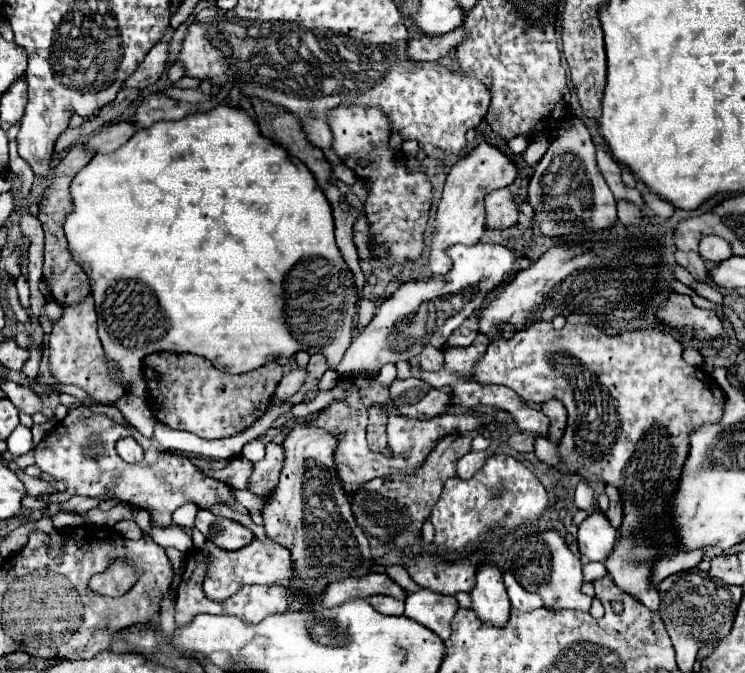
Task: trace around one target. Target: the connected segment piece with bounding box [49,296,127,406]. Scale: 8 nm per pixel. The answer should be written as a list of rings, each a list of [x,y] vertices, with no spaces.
[[[85,298],[81,304],[65,308],[63,316],[53,324],[49,336],[49,372],[57,384],[75,384],[83,388],[99,404],[117,404],[117,400],[127,392],[119,380],[119,368],[105,356],[103,344],[97,336],[97,314],[93,308],[93,298]]]

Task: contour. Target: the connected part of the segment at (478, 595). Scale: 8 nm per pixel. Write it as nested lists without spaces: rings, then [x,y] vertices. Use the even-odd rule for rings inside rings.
[[[485,564],[477,570],[477,584],[471,592],[473,610],[479,620],[489,626],[505,626],[509,620],[511,602],[507,598],[507,590],[503,586],[503,574],[497,566]]]

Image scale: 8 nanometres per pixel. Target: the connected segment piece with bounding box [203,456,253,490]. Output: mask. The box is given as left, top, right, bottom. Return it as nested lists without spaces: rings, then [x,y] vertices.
[[[239,456],[229,460],[229,464],[223,470],[203,470],[203,472],[207,472],[207,476],[213,476],[237,490],[247,490],[251,486],[249,478],[253,472],[253,464],[247,458]]]

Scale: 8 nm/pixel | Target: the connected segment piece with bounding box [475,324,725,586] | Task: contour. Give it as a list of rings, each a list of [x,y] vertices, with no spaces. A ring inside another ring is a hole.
[[[533,324],[533,328],[525,328],[525,332],[519,332],[517,336],[513,336],[511,340],[495,340],[487,346],[487,352],[483,356],[483,362],[477,366],[475,374],[479,378],[479,382],[487,382],[487,384],[503,384],[509,386],[511,390],[515,390],[525,402],[535,402],[539,404],[539,398],[555,398],[559,402],[563,402],[565,410],[567,410],[567,428],[565,434],[559,442],[557,454],[559,454],[559,464],[557,470],[561,474],[579,474],[587,484],[595,484],[595,482],[603,482],[603,484],[611,484],[619,490],[621,502],[623,502],[623,524],[619,528],[623,538],[633,536],[637,530],[643,530],[647,534],[651,534],[657,542],[657,560],[651,566],[651,576],[649,582],[653,586],[657,586],[661,580],[665,580],[667,576],[681,572],[681,570],[691,570],[695,568],[701,558],[705,548],[695,548],[695,550],[687,550],[679,536],[673,532],[671,526],[671,500],[673,494],[679,488],[679,480],[681,480],[681,472],[683,472],[683,464],[689,456],[689,436],[693,430],[701,428],[707,422],[719,422],[723,418],[723,408],[725,408],[725,392],[721,390],[721,386],[715,382],[715,378],[705,372],[703,368],[697,366],[689,366],[683,358],[681,358],[681,342],[669,334],[663,334],[659,330],[633,330],[633,332],[623,332],[619,336],[607,336],[605,332],[601,332],[597,326],[593,324],[565,324],[561,332],[555,332],[551,324]]]

